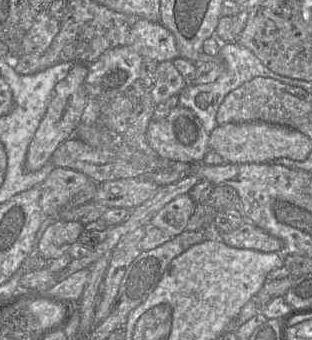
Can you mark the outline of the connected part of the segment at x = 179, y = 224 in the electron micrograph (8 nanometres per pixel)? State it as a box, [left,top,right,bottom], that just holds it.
[150,194,195,236]

